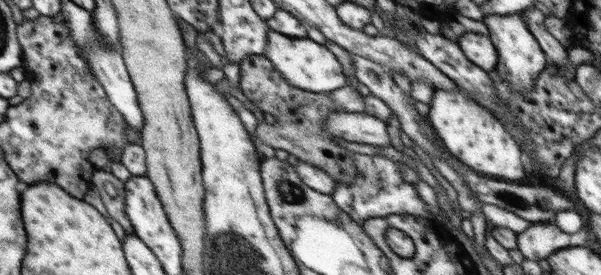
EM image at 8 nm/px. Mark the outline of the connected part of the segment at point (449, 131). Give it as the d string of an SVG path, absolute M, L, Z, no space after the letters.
M437 90L429 104L428 122L444 148L472 170L490 179L524 181L524 160L520 144L486 108L460 91Z

